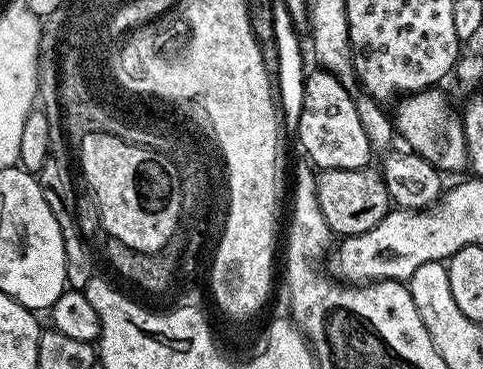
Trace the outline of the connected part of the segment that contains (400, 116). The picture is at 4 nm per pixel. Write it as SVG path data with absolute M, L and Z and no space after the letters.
M428 89L418 91L415 94L408 94L400 98L393 110L393 122L400 140L404 139L406 146L414 151L422 159L428 159L434 167L439 168L440 172L464 170L467 167L467 146L463 136L463 125L458 114L451 115L451 107L447 104L447 99L439 89Z

